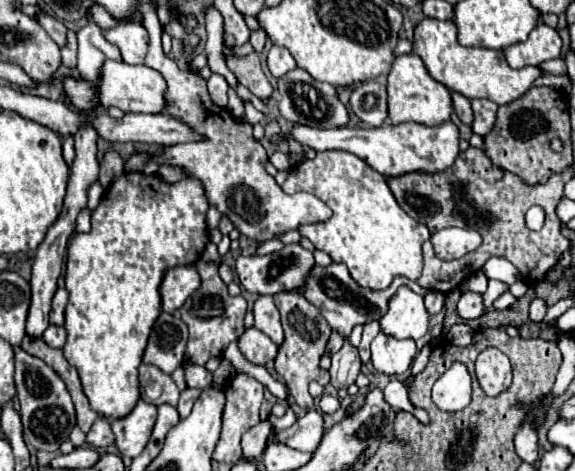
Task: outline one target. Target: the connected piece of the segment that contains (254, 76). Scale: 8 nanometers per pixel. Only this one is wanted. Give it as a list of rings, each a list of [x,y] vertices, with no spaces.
[[[251,53],[247,57],[231,57],[227,59],[227,67],[235,73],[237,81],[243,83],[255,97],[269,99],[273,95],[273,85],[267,81],[265,73],[261,71],[259,55]]]

